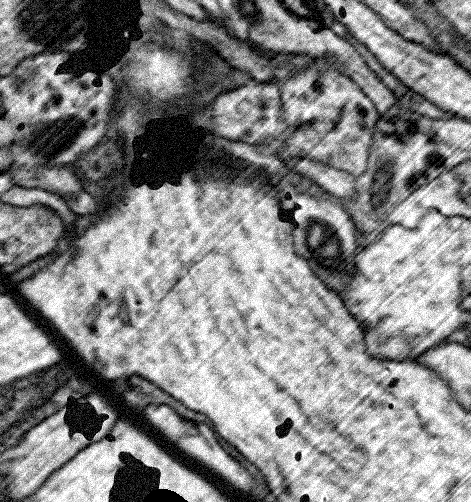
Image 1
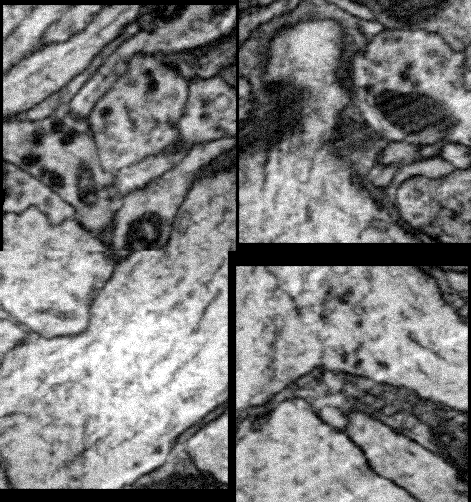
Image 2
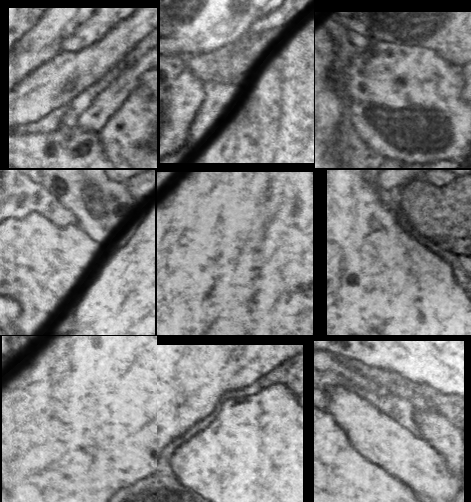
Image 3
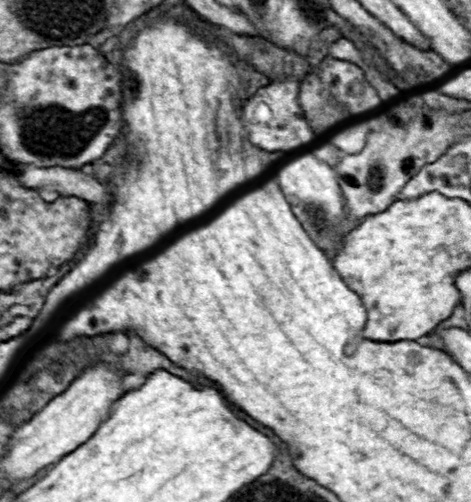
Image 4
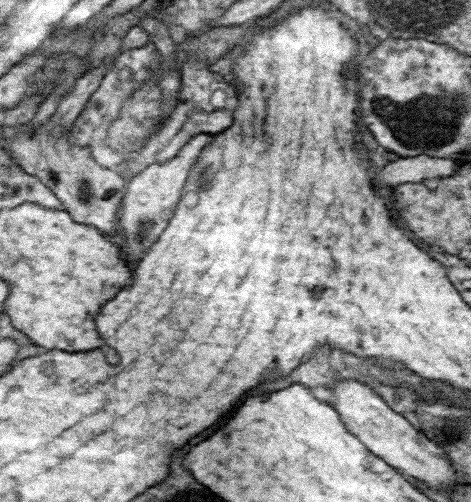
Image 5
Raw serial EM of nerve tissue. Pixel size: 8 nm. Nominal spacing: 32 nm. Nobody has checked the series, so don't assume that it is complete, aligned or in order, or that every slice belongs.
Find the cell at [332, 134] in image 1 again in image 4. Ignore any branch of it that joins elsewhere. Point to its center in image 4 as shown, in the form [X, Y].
[333, 80]

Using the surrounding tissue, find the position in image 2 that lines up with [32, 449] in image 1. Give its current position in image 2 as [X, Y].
[451, 485]

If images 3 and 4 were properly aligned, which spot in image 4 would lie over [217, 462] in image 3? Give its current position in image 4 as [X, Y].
[225, 449]

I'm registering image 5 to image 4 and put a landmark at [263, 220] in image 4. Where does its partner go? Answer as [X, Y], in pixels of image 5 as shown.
[195, 235]

